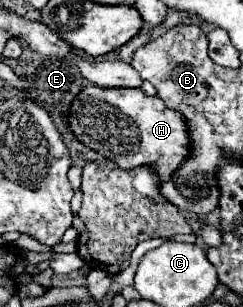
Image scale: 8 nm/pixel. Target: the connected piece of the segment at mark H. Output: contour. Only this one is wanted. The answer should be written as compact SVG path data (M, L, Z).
M84 87L82 95L78 95L76 103L72 105L70 113L70 125L74 129L88 131L88 133L100 133L100 139L104 137L106 143L90 143L86 147L98 151L100 155L114 161L120 169L136 169L136 167L152 167L160 181L168 181L176 169L182 167L182 163L190 157L190 135L186 127L186 119L178 113L168 109L160 97L148 97L142 89L102 89L102 87Z

